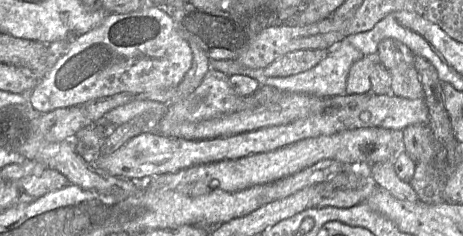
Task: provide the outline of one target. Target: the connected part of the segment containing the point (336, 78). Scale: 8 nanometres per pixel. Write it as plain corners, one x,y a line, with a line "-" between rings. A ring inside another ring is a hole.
342,41
330,49
328,56
312,69
287,77
269,77
264,74
263,69
246,69
240,75
248,76
257,80
260,85
270,85
284,93
304,93
320,98
346,95
346,83
350,68
356,61
363,58
364,54
348,42

